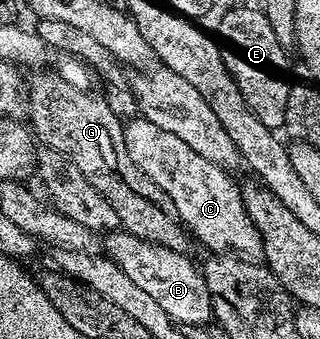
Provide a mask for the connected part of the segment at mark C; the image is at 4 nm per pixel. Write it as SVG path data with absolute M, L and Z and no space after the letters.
M143 117L134 123L126 122L123 127L125 144L131 161L143 172L150 183L161 191L171 204L178 220L186 232L193 235L213 253L236 253L241 257L257 257L262 254L261 236L255 229L245 203L241 200L242 190L229 180L226 168L208 163L191 145L179 141L175 133L151 125Z

